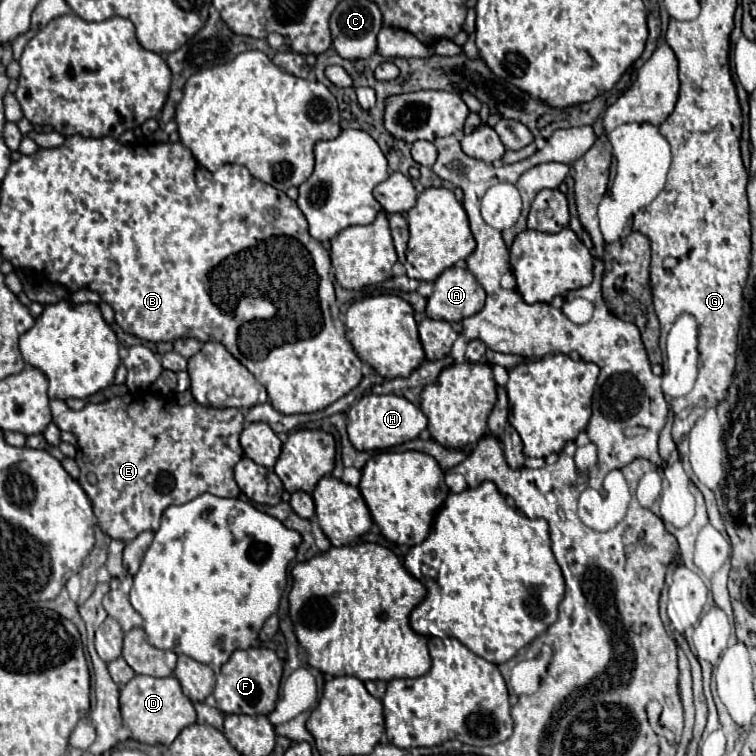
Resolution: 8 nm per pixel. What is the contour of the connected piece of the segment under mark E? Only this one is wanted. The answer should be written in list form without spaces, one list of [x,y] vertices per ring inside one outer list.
[[[127,394],[127,396],[117,396],[117,398],[111,398],[103,404],[91,404],[87,402],[81,410],[71,410],[63,400],[51,400],[51,412],[53,412],[53,422],[57,424],[59,430],[67,430],[67,432],[73,432],[75,438],[77,438],[77,456],[75,456],[75,462],[79,464],[79,470],[81,470],[81,476],[79,476],[79,484],[81,488],[85,490],[85,494],[89,496],[91,504],[93,504],[93,512],[99,520],[99,526],[105,534],[109,534],[113,540],[123,540],[123,542],[129,542],[133,540],[137,534],[141,534],[143,530],[151,530],[155,532],[159,528],[159,520],[161,520],[161,514],[167,506],[171,504],[185,504],[193,498],[197,498],[199,494],[215,494],[215,496],[223,496],[223,498],[237,498],[239,496],[239,486],[233,478],[233,468],[235,464],[243,458],[243,450],[241,450],[241,444],[239,444],[239,436],[245,428],[245,416],[241,414],[241,410],[237,408],[225,408],[225,410],[217,410],[217,408],[209,408],[209,406],[201,406],[197,402],[191,402],[187,406],[179,406],[175,402],[169,402],[169,400],[163,400],[161,396],[157,394]]]

